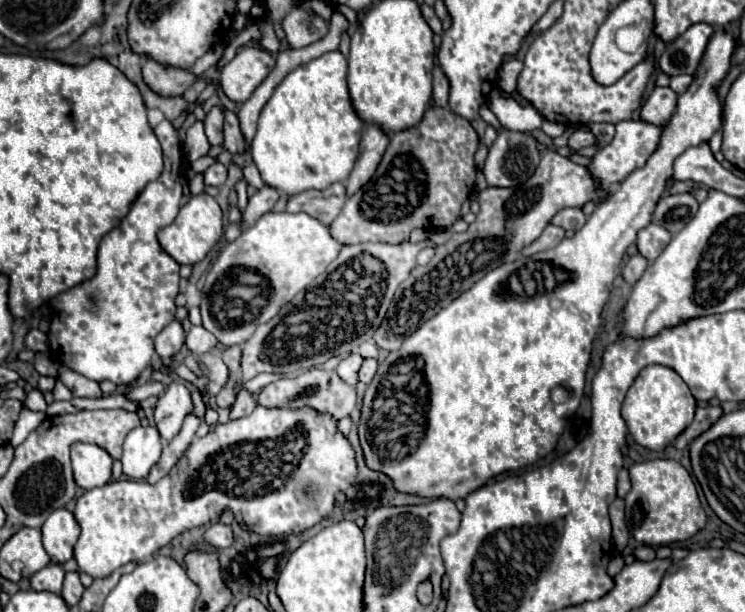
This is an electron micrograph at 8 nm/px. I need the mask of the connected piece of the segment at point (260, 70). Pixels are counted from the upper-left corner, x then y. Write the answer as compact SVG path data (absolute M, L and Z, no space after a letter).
M255 46L239 48L235 58L229 64L225 64L221 72L219 82L225 96L235 104L243 104L265 80L273 66L275 58L267 50Z

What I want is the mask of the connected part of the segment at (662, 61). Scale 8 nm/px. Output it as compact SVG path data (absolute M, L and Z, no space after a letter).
M693 24L683 36L665 46L659 56L659 68L669 78L679 74L693 74L701 62L701 56L707 48L707 42L713 34L709 24Z

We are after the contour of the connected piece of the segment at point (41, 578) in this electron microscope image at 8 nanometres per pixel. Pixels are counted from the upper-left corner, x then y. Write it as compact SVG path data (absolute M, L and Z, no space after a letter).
M47 564L43 570L35 572L29 580L31 580L31 588L37 590L37 592L61 594L61 590L63 590L63 578L65 578L63 568L59 568L57 564Z

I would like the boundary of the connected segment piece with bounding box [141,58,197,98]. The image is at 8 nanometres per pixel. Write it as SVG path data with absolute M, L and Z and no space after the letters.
M145 60L143 62L143 80L145 84L159 96L165 98L177 98L183 96L183 92L197 80L189 70L179 70L179 68L165 68L157 64L155 60Z

